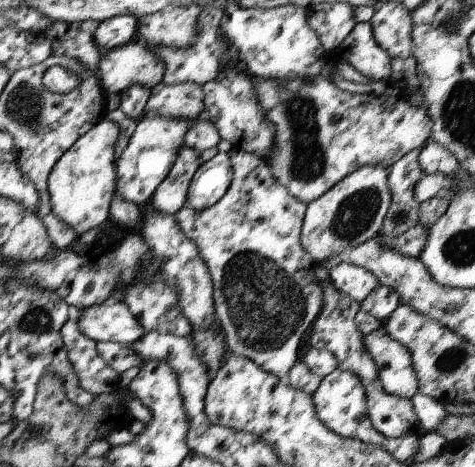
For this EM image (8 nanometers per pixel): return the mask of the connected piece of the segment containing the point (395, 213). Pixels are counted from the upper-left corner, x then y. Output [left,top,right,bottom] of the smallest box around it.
[381,147,424,237]

